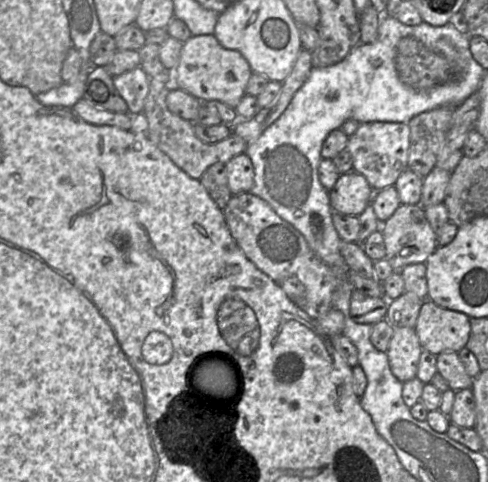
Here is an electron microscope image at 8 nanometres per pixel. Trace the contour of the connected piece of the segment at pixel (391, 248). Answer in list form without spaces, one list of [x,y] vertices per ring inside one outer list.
[[[403,204],[393,215],[382,223],[381,232],[384,236],[386,259],[395,271],[414,263],[426,263],[429,256],[438,248],[437,234],[433,231],[426,218],[421,204]]]

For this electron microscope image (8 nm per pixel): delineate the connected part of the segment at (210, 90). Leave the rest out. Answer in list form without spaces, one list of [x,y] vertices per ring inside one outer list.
[[[214,34],[197,35],[183,43],[178,65],[173,73],[173,84],[202,103],[219,101],[236,108],[246,95],[246,86],[253,73],[244,56],[237,50],[224,48]]]

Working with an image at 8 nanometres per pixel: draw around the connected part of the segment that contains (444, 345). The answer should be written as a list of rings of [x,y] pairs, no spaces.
[[[424,300],[414,329],[423,350],[436,356],[443,352],[458,353],[466,347],[470,336],[470,317]]]

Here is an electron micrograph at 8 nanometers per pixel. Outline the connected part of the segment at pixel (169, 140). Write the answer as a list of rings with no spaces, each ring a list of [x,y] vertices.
[[[155,78],[149,81],[149,92],[145,101],[144,113],[149,124],[149,140],[165,153],[181,170],[195,180],[199,180],[203,173],[215,163],[227,163],[233,157],[245,153],[248,143],[241,137],[231,134],[226,139],[206,144],[194,132],[192,122],[173,114],[167,107],[166,97],[172,83],[164,83]]]

